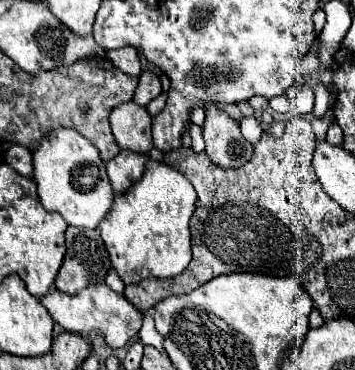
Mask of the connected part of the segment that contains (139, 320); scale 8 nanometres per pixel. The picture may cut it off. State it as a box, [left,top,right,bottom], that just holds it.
[39,283,143,349]

